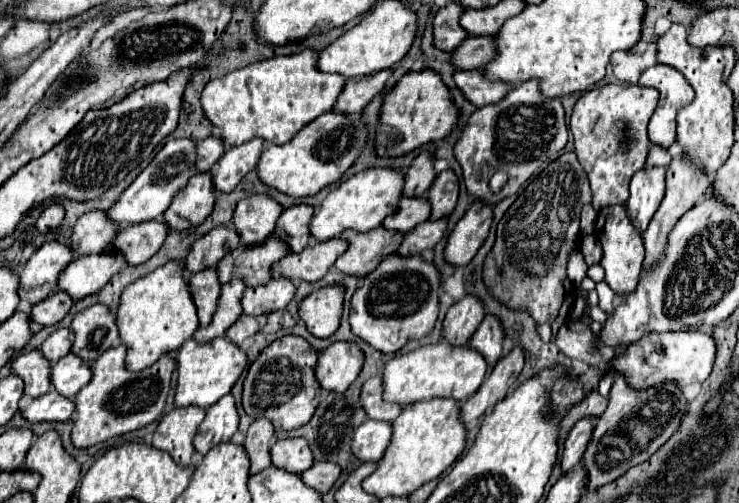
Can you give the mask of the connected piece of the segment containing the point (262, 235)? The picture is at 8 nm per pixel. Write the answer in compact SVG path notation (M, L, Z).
M250 195L234 209L234 227L244 245L260 245L272 235L282 207L268 195Z

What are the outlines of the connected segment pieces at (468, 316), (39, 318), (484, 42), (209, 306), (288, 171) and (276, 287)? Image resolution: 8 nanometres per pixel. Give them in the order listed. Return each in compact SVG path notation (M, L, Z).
M466 295L448 309L442 337L446 339L446 343L454 347L462 347L470 341L482 319L484 319L482 303L476 297Z
M56 291L52 297L46 297L44 301L32 305L32 311L30 311L30 319L32 323L38 323L42 327L48 327L48 325L56 325L66 313L68 309L72 307L72 299L62 293L62 291Z
M466 37L452 53L452 65L462 71L482 69L494 57L494 37Z
M212 267L190 275L188 281L190 281L190 295L194 295L194 305L198 309L200 327L206 327L212 321L212 315L216 311L218 297L220 297L218 275Z
M326 113L308 123L292 141L284 145L266 143L262 155L258 159L258 179L290 197L308 197L316 195L320 189L342 179L344 171L354 163L360 155L368 139L368 129L360 119L360 113L342 115L342 113Z
M278 277L272 279L266 285L260 287L250 287L242 293L240 305L244 315L262 315L262 313L274 313L274 311L284 311L286 305L294 297L294 285L292 281Z

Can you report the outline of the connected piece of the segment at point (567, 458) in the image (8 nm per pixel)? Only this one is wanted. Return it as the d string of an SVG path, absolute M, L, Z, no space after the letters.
M584 417L580 419L572 431L568 433L566 441L564 441L564 451L562 451L562 461L560 461L560 469L562 473L568 473L570 469L574 469L580 461L582 461L582 455L586 451L586 443L590 441L590 435L592 435L592 429L594 429L594 419L590 417Z

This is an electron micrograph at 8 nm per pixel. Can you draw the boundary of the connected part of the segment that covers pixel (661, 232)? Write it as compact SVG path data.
M682 155L674 157L672 163L668 165L666 171L666 195L660 203L660 209L656 211L654 219L650 221L648 231L644 233L644 247L646 247L646 259L644 259L644 271L648 271L666 251L666 243L668 243L668 233L672 231L672 227L678 223L678 219L690 211L698 201L704 199L704 195L710 189L710 179L706 173L694 169L694 165L686 165L686 161L682 161Z

